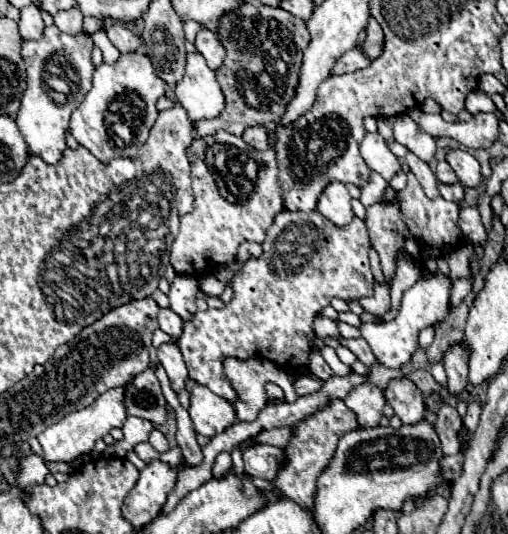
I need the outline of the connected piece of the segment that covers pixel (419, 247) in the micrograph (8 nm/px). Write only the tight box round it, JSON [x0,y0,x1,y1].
[353,172,463,316]

